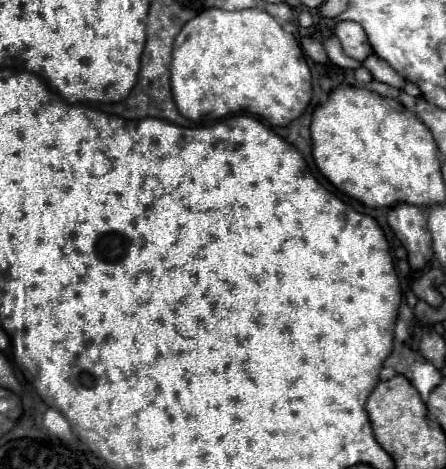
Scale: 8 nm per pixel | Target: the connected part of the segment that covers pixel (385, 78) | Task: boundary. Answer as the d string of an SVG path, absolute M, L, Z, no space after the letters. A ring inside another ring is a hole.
M370 55L366 61L364 61L364 67L372 71L374 79L376 81L382 81L382 83L390 83L390 85L396 85L398 81L394 81L394 69L380 57L376 55Z

